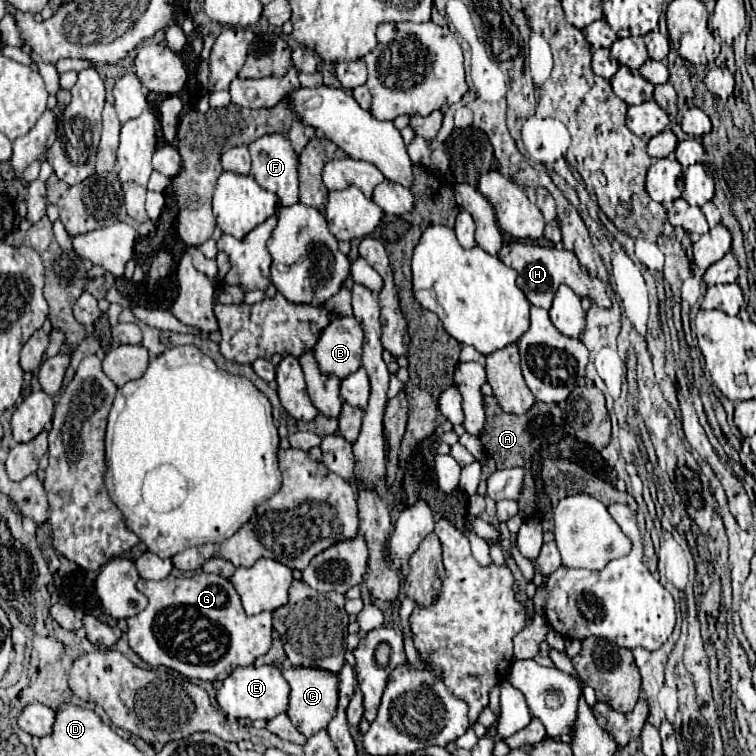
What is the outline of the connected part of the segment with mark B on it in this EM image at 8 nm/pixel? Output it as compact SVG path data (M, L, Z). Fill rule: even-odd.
M353 316L333 320L333 324L325 328L325 332L313 348L313 356L319 364L321 374L337 376L339 380L359 370L361 354L363 330L357 324L357 320L353 320Z

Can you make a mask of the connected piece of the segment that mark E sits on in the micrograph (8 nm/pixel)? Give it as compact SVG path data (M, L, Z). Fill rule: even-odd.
M247 666L235 668L217 690L217 702L221 710L235 718L251 718L251 720L273 720L275 716L287 712L289 708L289 684L283 678L281 666Z

